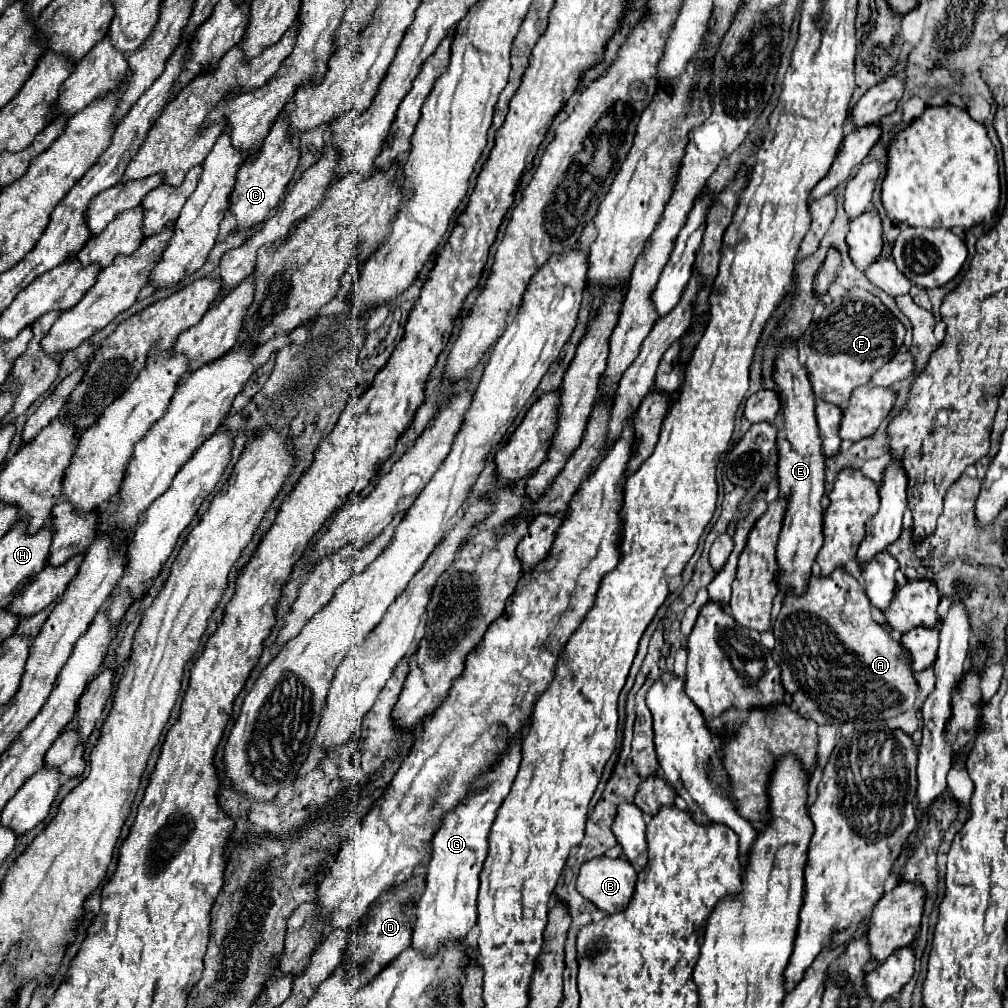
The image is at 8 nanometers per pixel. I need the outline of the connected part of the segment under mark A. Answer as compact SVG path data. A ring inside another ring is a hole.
M883 552L883 556L875 556L863 568L865 588L839 568L827 578L811 576L805 596L795 598L787 594L783 598L783 608L773 622L773 652L781 668L783 688L791 694L793 706L803 718L837 726L849 722L883 722L915 704L919 686L913 676L911 654L899 640L891 638L887 628L871 618L871 604L885 610L893 602L897 568L897 560Z

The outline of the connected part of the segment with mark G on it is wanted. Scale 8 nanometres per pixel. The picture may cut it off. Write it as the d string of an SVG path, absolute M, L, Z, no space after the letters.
M521 736L509 744L507 756L503 756L503 764L491 772L491 776L483 776L479 780L479 788L485 788L481 794L467 796L447 820L443 820L443 828L435 834L433 854L427 868L427 888L415 906L415 930L413 930L413 946L425 952L433 952L443 940L449 938L465 938L467 932L475 926L477 920L477 888L479 888L479 872L483 860L487 856L487 834L495 820L495 812L499 804L505 800L519 768L521 756Z

